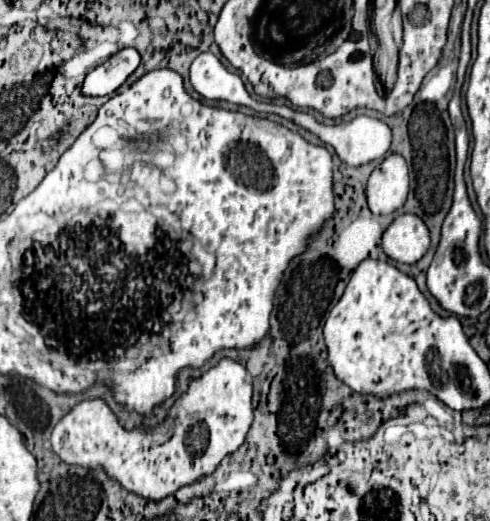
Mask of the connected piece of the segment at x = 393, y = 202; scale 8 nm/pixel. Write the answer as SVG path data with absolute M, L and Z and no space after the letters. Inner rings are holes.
M390 154L372 172L366 188L368 206L374 214L392 214L408 196L408 166L400 154Z

